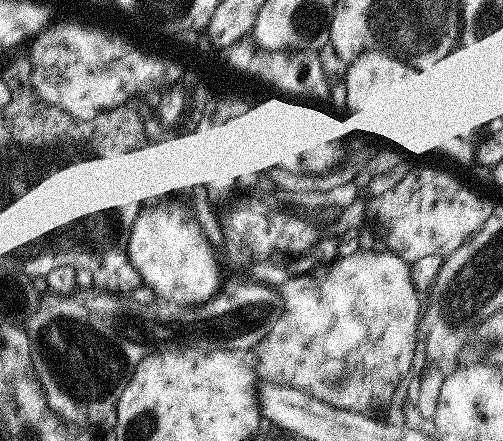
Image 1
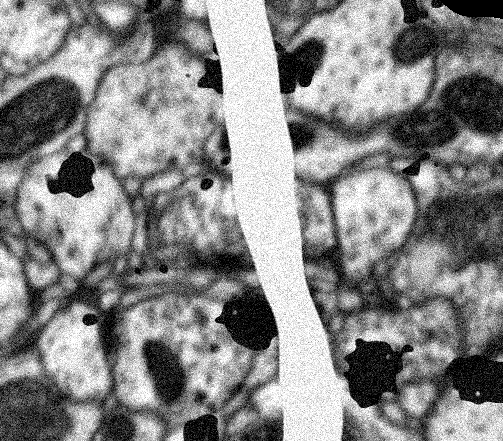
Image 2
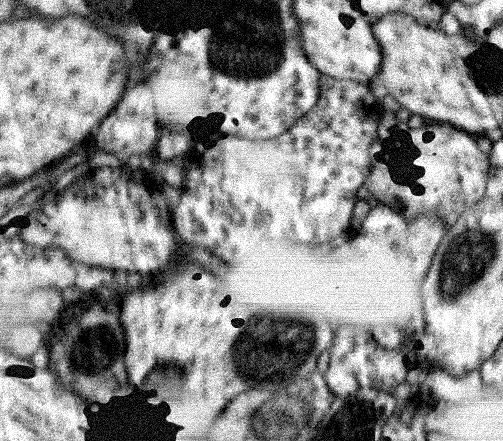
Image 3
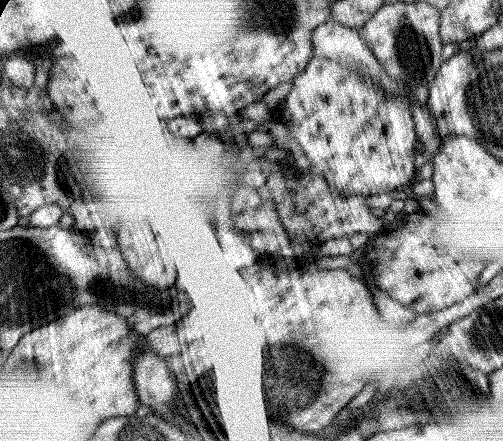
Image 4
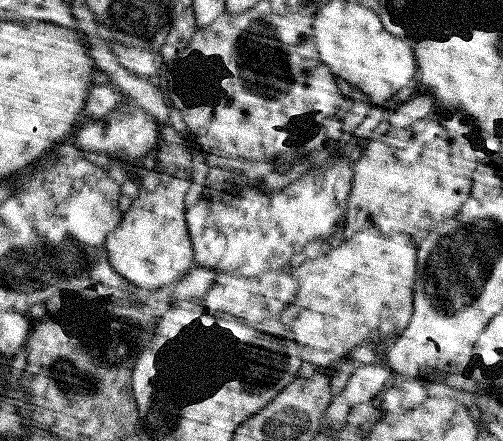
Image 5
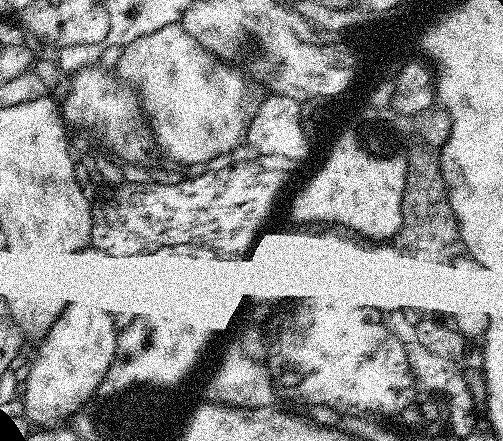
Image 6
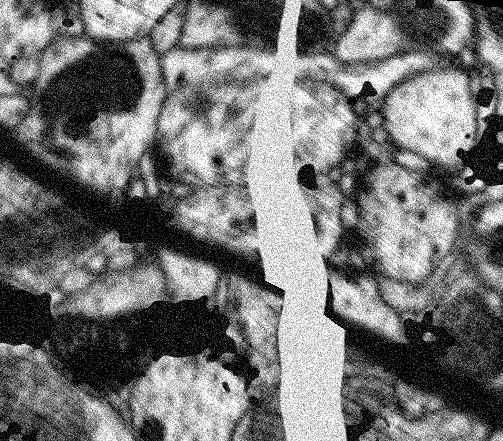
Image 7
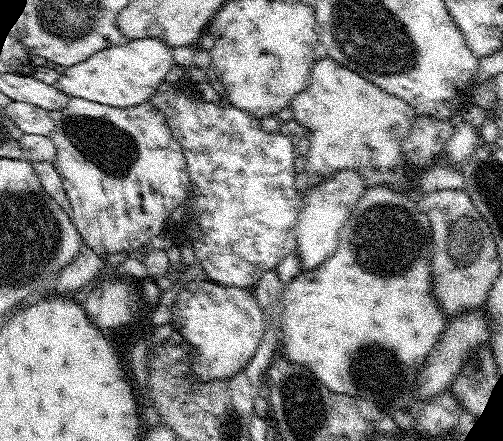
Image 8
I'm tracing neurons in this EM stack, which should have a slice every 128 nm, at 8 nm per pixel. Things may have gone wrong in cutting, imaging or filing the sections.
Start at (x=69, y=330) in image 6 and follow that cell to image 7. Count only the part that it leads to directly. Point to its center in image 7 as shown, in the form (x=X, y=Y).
(x=430, y=113)

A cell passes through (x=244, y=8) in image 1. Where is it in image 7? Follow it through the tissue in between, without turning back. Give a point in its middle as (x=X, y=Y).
(x=168, y=32)

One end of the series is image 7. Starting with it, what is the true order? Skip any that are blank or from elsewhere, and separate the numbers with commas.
7, 4, 1, 2, 5, 8, 3, 6

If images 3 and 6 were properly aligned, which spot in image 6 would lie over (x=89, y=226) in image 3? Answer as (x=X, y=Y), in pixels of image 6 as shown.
(x=351, y=352)

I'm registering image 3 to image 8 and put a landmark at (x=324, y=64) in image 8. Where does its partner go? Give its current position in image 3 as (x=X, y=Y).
(x=426, y=237)

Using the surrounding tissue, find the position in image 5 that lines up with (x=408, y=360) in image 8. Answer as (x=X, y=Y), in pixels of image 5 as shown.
(x=184, y=422)

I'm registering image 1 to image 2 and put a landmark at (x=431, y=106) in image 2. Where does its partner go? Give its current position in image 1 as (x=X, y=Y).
(x=118, y=353)

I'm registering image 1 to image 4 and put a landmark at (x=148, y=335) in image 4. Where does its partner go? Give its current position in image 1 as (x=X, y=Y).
(x=233, y=356)

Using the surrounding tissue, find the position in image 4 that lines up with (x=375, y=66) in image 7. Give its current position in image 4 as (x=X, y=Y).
(x=446, y=132)

